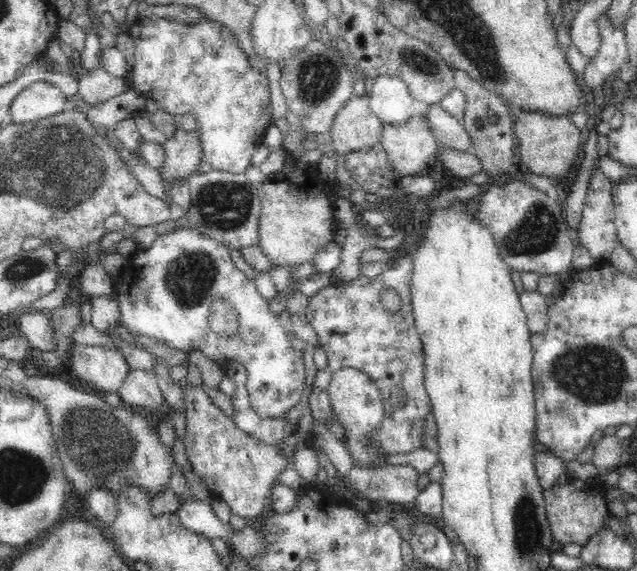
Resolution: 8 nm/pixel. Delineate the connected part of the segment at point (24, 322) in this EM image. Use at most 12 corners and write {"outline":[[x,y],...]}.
{"outline":[[25,311],[18,328],[30,347],[57,351],[42,311]]}

